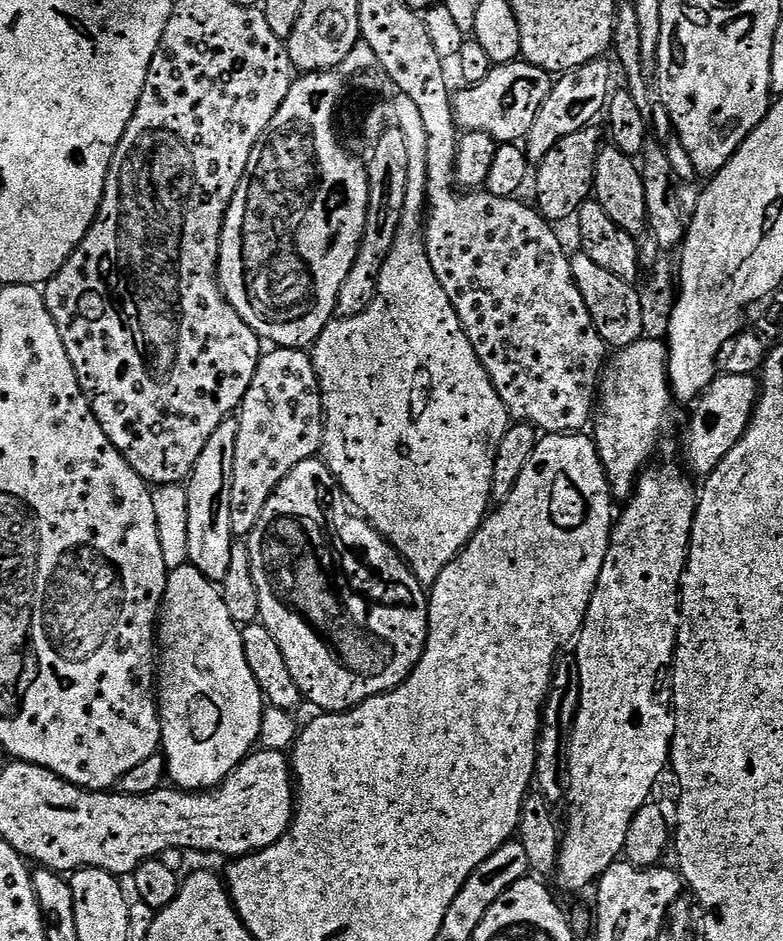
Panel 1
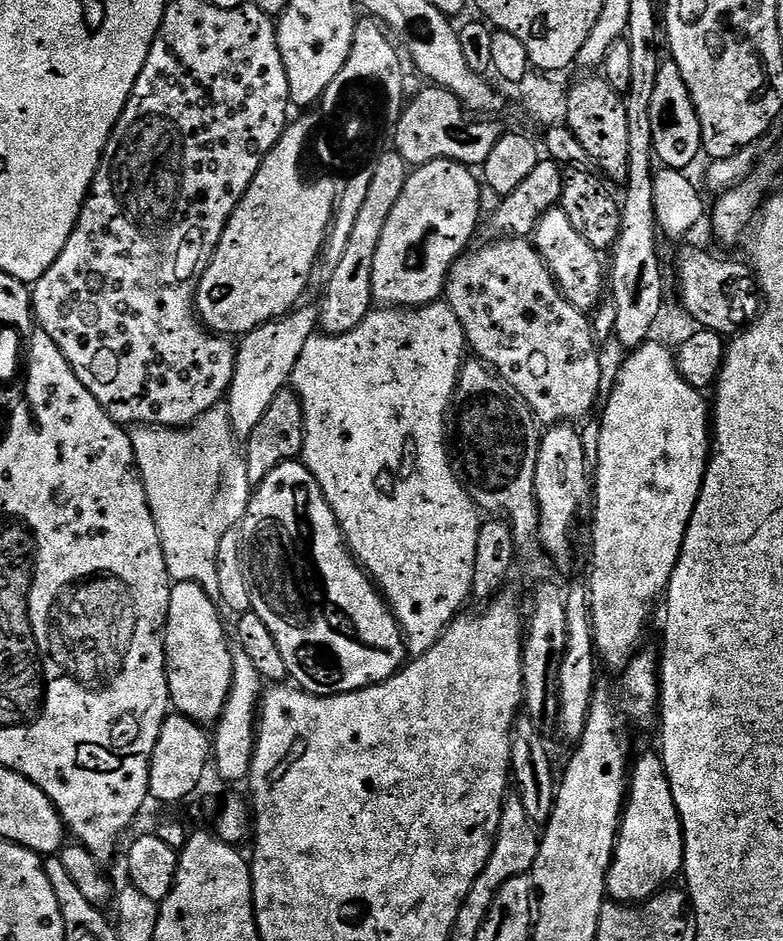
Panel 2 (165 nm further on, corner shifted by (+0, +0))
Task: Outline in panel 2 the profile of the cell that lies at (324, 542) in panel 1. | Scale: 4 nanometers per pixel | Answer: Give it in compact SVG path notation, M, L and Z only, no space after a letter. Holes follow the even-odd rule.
M299 459L287 460L285 464L280 464L270 472L260 484L255 485L252 499L248 502L248 514L246 524L252 527L252 532L256 535L256 565L251 565L250 576L254 581L255 596L252 601L252 612L262 618L262 622L274 636L278 648L281 650L282 658L288 667L288 676L295 681L305 692L311 692L314 696L337 696L347 692L357 692L363 688L368 688L372 684L381 684L384 680L389 680L395 676L401 668L405 667L410 653L406 647L403 632L400 630L400 623L392 614L387 600L380 594L380 589L372 582L372 577L361 567L359 561L353 556L348 543L343 539L344 531L340 529L338 518L314 474Z

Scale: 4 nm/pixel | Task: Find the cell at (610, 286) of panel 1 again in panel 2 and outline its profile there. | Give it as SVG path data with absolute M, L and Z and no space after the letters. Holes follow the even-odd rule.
M560 206L551 208L540 221L536 223L534 243L544 261L552 269L552 274L560 285L564 297L585 314L595 313L597 308L605 303L606 294L606 264L600 261L601 253L586 242L582 234L578 234L571 225L570 218Z

